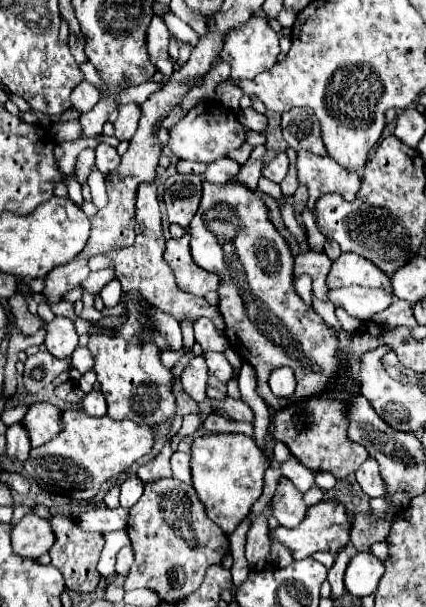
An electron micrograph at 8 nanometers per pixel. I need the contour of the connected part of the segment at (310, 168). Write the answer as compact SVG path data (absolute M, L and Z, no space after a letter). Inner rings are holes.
M307 150L297 152L297 178L299 184L305 184L309 190L309 202L307 208L313 212L315 202L329 192L341 194L347 202L355 200L355 194L359 190L359 176L355 172L347 172L341 168L333 158L317 156Z

